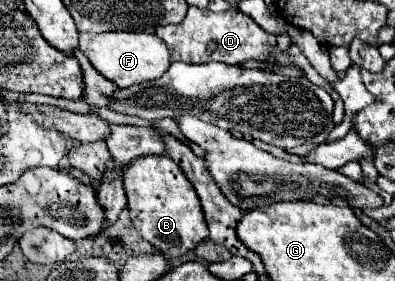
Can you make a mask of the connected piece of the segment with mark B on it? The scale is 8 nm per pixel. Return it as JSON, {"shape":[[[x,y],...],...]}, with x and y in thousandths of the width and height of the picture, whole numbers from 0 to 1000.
{"shape":[[[359,552],[329,573],[309,609],[309,637],[314,637],[314,680],[324,701],[324,744],[339,808],[375,865],[390,872],[395,893],[415,900],[415,915],[456,915],[471,893],[491,886],[501,865],[527,851],[527,808],[516,786],[506,708],[486,673],[486,651],[466,630],[466,609],[425,552]]]}

